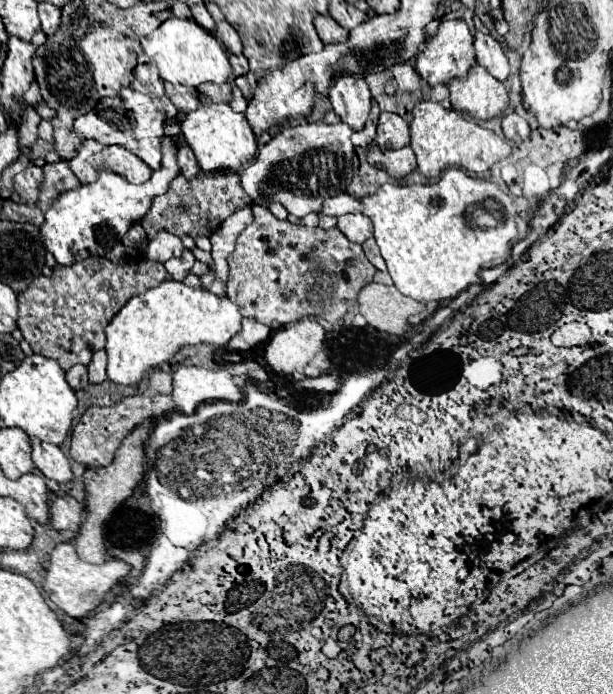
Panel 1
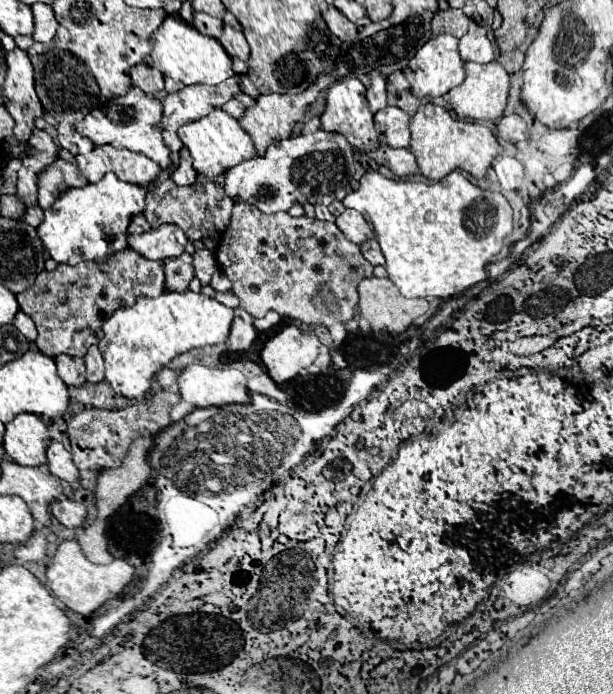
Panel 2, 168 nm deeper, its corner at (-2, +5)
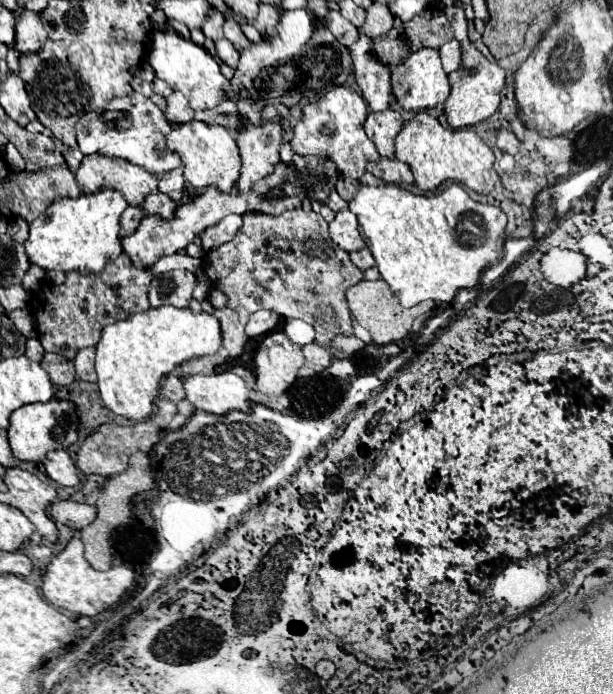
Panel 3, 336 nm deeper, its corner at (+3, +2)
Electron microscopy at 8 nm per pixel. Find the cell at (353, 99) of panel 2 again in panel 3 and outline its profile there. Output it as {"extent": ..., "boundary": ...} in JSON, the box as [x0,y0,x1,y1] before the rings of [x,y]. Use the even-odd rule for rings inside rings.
{"extent":[290,86,380,180],"boundary":[[[336,86],[330,92],[326,92],[320,100],[304,106],[304,116],[296,124],[294,138],[290,144],[294,152],[302,156],[308,156],[308,154],[328,156],[342,174],[358,180],[364,174],[366,164],[370,160],[380,158],[374,142],[364,132],[362,124],[366,116],[368,116],[368,108],[364,98],[348,86]]]}

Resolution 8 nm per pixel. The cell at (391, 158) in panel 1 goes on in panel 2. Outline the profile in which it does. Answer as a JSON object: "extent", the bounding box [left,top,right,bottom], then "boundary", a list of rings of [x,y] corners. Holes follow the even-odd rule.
{"extent":[369,145,419,177],"boundary":[[[379,145],[377,151],[369,153],[369,157],[379,165],[389,167],[391,173],[397,177],[411,177],[419,171],[417,161],[409,149],[393,149],[389,145]]]}

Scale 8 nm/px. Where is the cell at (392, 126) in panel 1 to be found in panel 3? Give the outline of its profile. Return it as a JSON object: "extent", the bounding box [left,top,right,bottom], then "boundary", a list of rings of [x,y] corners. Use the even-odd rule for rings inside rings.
{"extent":[364,110,402,158],"boundary":[[[384,110],[384,112],[370,112],[364,130],[368,138],[376,144],[380,156],[394,158],[394,138],[402,128],[402,116],[396,110]]]}

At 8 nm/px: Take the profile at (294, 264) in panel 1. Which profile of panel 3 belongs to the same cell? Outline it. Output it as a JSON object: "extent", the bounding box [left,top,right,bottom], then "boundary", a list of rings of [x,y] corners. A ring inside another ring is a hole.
{"extent":[202,208,364,344],"boundary":[[[302,208],[286,210],[280,216],[260,216],[246,212],[242,220],[242,228],[230,242],[208,250],[202,258],[204,272],[216,288],[228,294],[228,308],[238,312],[240,322],[246,324],[248,316],[268,308],[284,318],[300,318],[312,324],[318,344],[328,344],[336,334],[352,334],[352,316],[346,300],[346,290],[358,284],[364,274],[352,264],[348,252],[332,242],[326,220],[318,212],[304,212]]]}

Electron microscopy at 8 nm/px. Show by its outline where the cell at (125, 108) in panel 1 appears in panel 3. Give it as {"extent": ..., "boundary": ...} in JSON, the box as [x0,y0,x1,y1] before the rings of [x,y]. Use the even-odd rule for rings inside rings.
{"extent":[76,92,180,176],"boundary":[[[132,92],[124,98],[112,100],[104,110],[84,114],[76,124],[76,140],[82,154],[106,154],[124,158],[132,164],[144,166],[148,172],[160,176],[172,168],[180,166],[180,156],[168,150],[166,134],[172,126],[164,120],[164,112],[146,96]]]}

